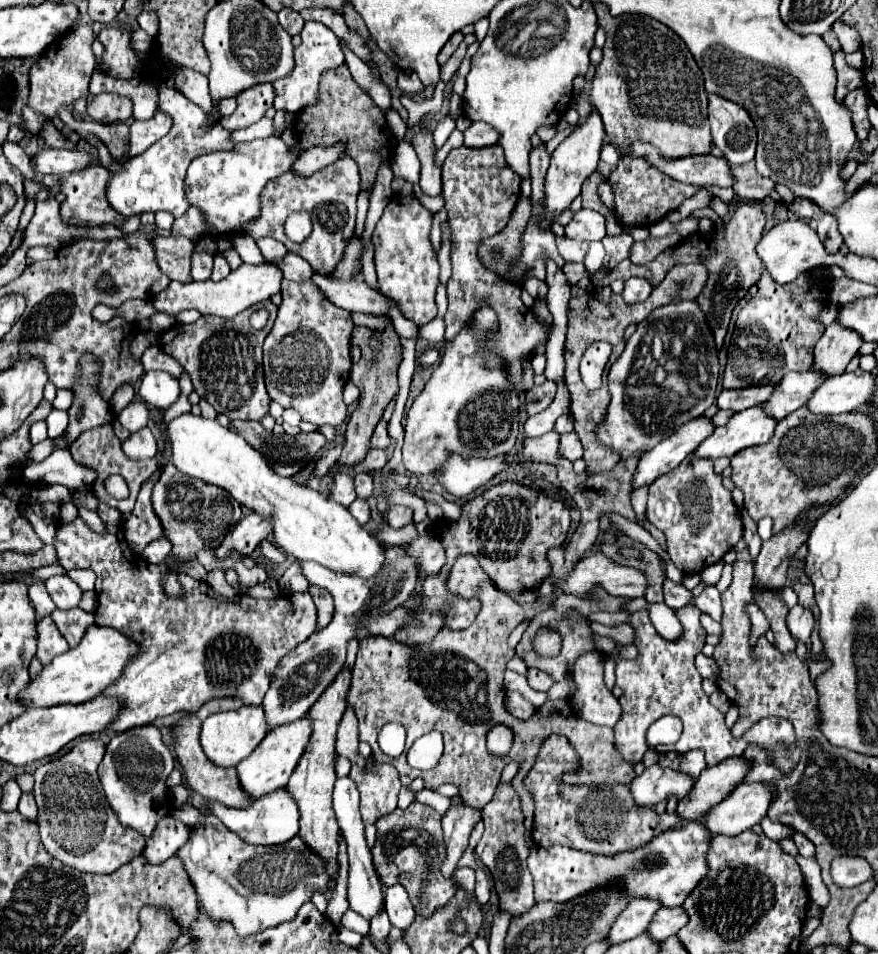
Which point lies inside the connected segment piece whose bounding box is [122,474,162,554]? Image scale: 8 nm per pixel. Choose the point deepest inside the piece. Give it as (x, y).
(142, 527)

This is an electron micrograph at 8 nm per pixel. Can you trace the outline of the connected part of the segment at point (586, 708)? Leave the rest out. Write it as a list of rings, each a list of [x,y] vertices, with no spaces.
[[[586,652],[578,656],[572,680],[578,690],[572,696],[572,708],[584,720],[596,726],[614,728],[622,716],[622,706],[618,698],[612,696],[604,686],[604,660],[598,652]]]

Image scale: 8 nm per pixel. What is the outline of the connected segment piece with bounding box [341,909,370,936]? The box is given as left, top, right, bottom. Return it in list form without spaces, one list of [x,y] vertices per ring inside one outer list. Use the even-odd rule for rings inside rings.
[[[351,909],[344,914],[341,924],[349,930],[356,931],[362,936],[367,935],[370,928],[369,921],[365,920]]]

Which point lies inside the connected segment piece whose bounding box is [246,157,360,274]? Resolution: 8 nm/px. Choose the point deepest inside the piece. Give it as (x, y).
(329, 196)

